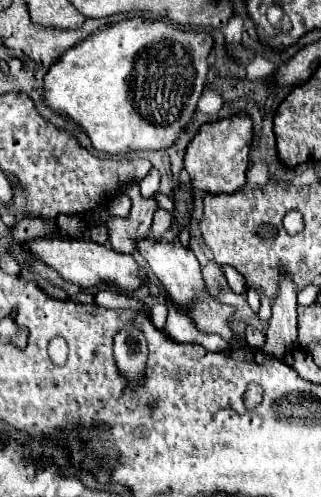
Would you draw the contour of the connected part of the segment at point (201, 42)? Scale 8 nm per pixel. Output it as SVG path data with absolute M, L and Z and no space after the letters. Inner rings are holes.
M144 17L124 19L104 31L92 33L54 61L44 77L42 97L52 111L84 129L92 147L106 155L116 157L132 151L162 151L174 145L196 111L198 97L204 91L210 49L212 37L208 33L182 31L172 23Z

